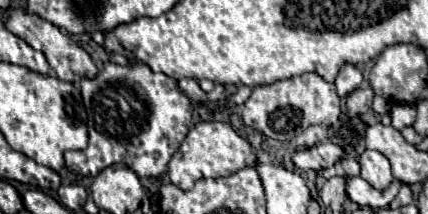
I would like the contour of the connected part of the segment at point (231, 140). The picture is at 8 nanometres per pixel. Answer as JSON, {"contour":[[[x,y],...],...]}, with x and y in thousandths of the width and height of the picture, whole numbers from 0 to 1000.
{"contour":[[[488,565],[488,575],[460,575],[437,640],[428,650],[418,706],[400,734],[395,752],[395,827],[400,855],[423,874],[423,883],[446,883],[456,846],[470,827],[535,827],[572,780],[596,780],[600,771],[600,724],[582,659],[558,640],[535,575],[512,575],[512,565]]]}

